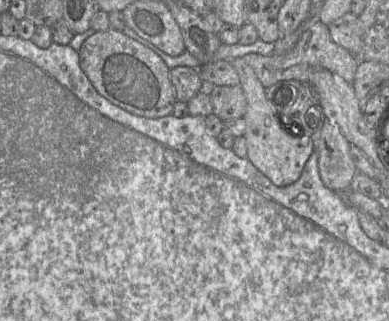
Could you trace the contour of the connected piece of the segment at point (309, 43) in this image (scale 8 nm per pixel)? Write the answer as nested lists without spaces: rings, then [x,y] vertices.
[[[318,19],[311,22],[295,47],[289,52],[269,56],[250,53],[244,55],[241,59],[254,70],[257,78],[265,88],[285,80],[298,80],[308,83],[313,72],[320,69],[329,70],[345,81],[353,83],[359,63],[358,58],[355,58],[348,50],[332,40],[328,25]]]

